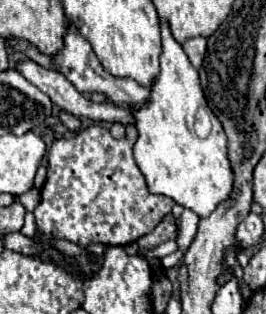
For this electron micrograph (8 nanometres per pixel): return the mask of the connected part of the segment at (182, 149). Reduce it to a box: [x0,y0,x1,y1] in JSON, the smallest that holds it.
[134,23,234,217]

